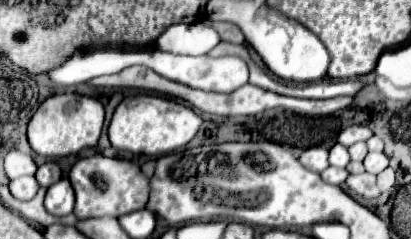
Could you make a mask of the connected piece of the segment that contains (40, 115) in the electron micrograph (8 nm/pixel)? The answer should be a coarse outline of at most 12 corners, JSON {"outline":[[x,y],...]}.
{"outline":[[74,92],[46,98],[28,122],[40,156],[98,144],[104,106]]}

